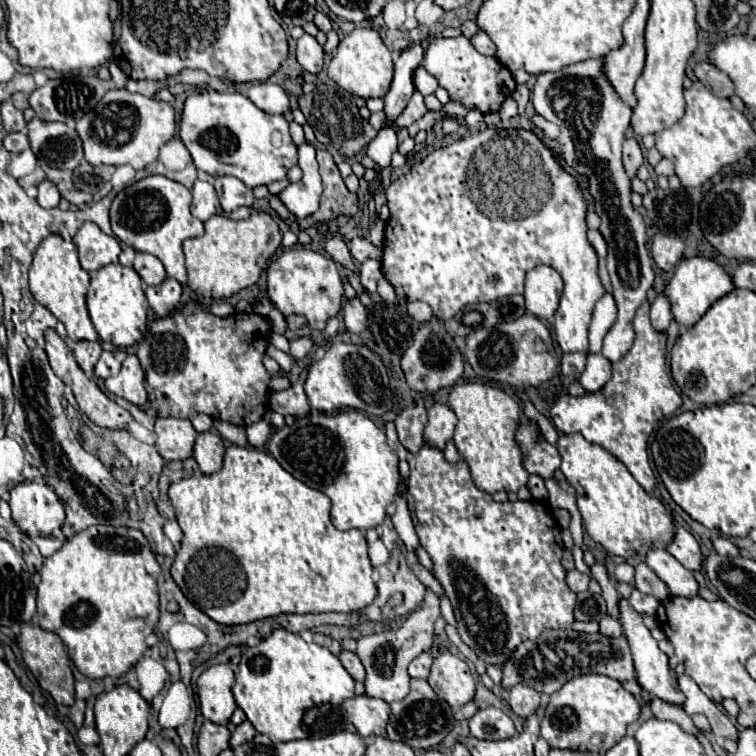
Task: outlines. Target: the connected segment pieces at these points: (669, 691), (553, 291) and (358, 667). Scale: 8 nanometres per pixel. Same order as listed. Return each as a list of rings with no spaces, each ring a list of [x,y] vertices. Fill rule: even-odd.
[[[620,597],[618,601],[618,607],[620,607],[620,623],[624,627],[624,635],[628,639],[628,645],[630,645],[630,651],[632,651],[632,659],[634,659],[634,667],[636,667],[636,677],[638,677],[638,683],[644,691],[648,691],[650,695],[654,697],[660,697],[668,703],[674,703],[674,705],[682,705],[684,703],[684,693],[680,691],[680,687],[676,685],[676,677],[670,673],[668,669],[668,657],[658,649],[658,643],[652,639],[650,635],[650,629],[644,625],[644,617],[642,613],[638,613],[630,601],[626,597]]]
[[[540,265],[526,273],[524,299],[526,309],[542,321],[554,317],[562,293],[562,277],[548,265]]]
[[[342,651],[342,653],[340,653],[340,661],[342,661],[344,669],[346,669],[356,681],[364,681],[364,665],[362,665],[362,661],[358,659],[356,653],[352,653],[352,651]]]

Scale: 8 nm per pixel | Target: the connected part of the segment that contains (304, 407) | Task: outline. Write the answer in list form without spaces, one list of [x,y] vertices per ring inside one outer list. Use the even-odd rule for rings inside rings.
[[[302,381],[294,383],[286,391],[274,391],[270,397],[270,409],[274,409],[280,415],[294,415],[302,417],[310,411],[308,397],[304,397],[304,385]]]

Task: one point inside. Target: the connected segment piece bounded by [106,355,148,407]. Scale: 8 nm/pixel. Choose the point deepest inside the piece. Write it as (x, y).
(129, 383)

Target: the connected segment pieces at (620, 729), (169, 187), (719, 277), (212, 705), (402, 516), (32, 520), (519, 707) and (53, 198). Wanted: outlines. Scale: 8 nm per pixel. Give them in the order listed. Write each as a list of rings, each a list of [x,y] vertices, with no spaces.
[[[580,675],[570,679],[560,691],[552,693],[540,721],[540,735],[552,749],[594,751],[604,755],[626,735],[630,723],[638,721],[640,705],[616,679],[606,675]]]
[[[150,175],[120,191],[112,201],[110,209],[110,223],[114,235],[136,251],[144,251],[158,257],[164,263],[166,273],[178,279],[182,285],[186,283],[182,241],[190,237],[200,237],[204,233],[202,221],[190,213],[190,199],[192,193],[182,183],[172,181],[164,175]]]
[[[690,257],[690,259],[682,259],[678,263],[678,267],[666,287],[666,293],[672,303],[674,319],[686,327],[692,327],[710,309],[710,305],[714,305],[718,299],[722,299],[732,289],[734,289],[732,277],[726,273],[726,269],[718,261],[706,259],[706,257]]]
[[[212,665],[198,677],[200,711],[208,721],[224,725],[236,709],[232,695],[234,671],[228,665]]]
[[[402,495],[396,497],[396,511],[392,515],[392,523],[402,539],[402,543],[408,547],[408,549],[414,549],[418,547],[418,537],[416,537],[416,531],[414,531],[414,525],[412,525],[412,519],[410,519],[410,513],[408,513],[408,507],[406,507],[406,499]]]
[[[32,481],[18,483],[10,491],[8,505],[12,509],[12,519],[28,537],[52,535],[66,519],[64,501],[60,501],[50,485]]]
[[[516,685],[516,687],[510,689],[508,703],[510,703],[510,707],[512,707],[512,711],[516,715],[520,715],[520,717],[526,719],[526,717],[530,717],[530,715],[536,713],[536,709],[542,703],[542,697],[534,689],[530,689],[526,685]]]
[[[42,181],[38,185],[38,197],[36,201],[44,207],[44,209],[52,209],[52,207],[58,207],[58,201],[60,201],[60,191],[58,187],[52,183],[52,181]]]

